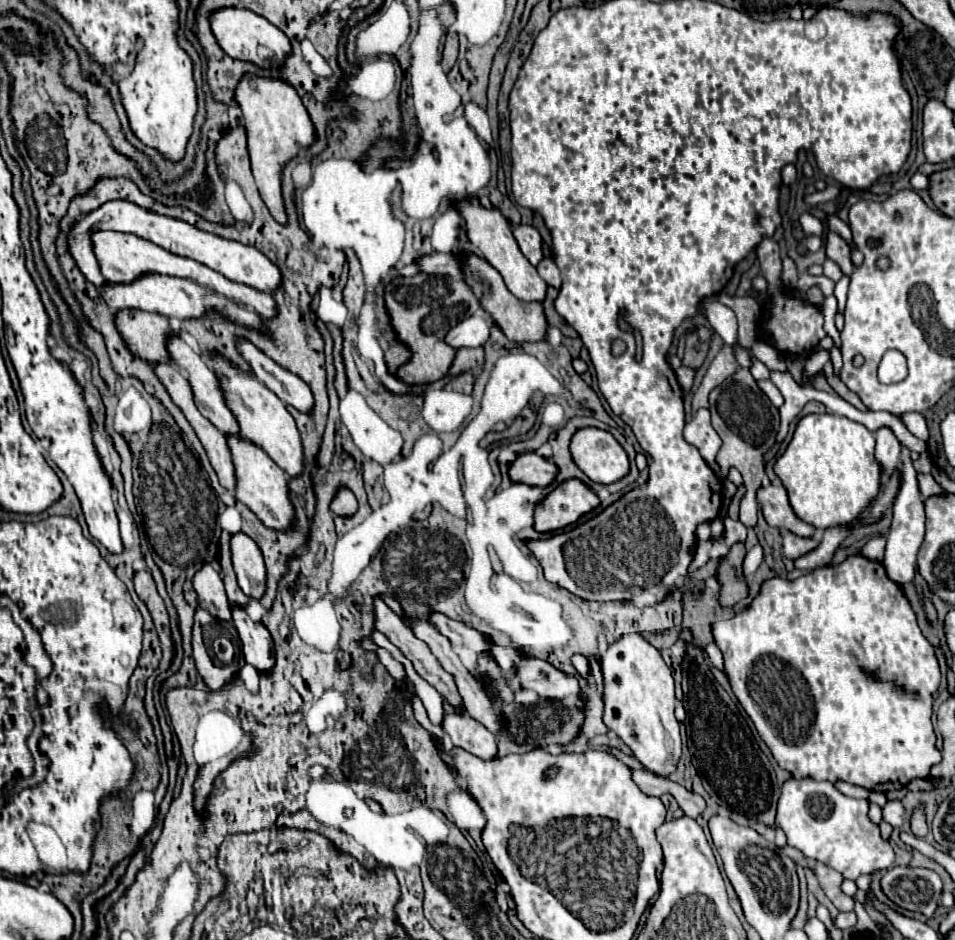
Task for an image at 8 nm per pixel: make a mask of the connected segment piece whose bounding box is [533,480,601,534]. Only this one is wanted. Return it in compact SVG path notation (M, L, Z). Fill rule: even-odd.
M567 480L535 508L533 528L543 534L561 530L595 510L599 504L601 502L591 488L579 480Z

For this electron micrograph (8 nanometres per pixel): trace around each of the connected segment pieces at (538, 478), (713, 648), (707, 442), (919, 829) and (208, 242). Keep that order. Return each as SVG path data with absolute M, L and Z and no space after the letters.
M527 452L521 454L509 468L509 476L513 482L523 482L529 486L549 486L555 476L557 476L559 468L555 466L553 460L547 460L535 452Z
M707 644L707 646L705 646L705 654L707 654L709 662L711 662L715 668L723 670L723 656L721 656L717 644Z
M699 408L695 412L695 416L693 416L693 420L687 422L687 426L685 426L685 440L689 444L693 444L701 452L701 456L707 460L707 464L715 462L717 450L721 446L721 438L713 430L709 412L705 412L705 408Z
M917 810L917 812L913 814L913 818L911 818L911 832L913 832L917 838L923 838L923 836L929 832L929 828L927 828L927 824L925 824L925 814L923 814L923 810Z
M115 200L115 202L103 204L101 208L97 208L91 214L83 216L75 224L75 228L71 232L71 238L69 238L69 248L71 248L73 258L77 260L79 270L95 286L103 286L103 282L107 282L103 278L103 274L99 274L99 262L95 262L95 254L91 250L91 234L95 230L113 230L113 232L135 234L139 238L145 238L145 240L165 248L171 254L185 256L185 258L191 258L195 262L201 262L201 264L209 266L211 270L223 274L225 278L229 278L233 282L239 282L239 284L247 284L247 286L251 286L259 292L273 294L283 284L281 270L257 248L245 246L245 244L239 244L239 242L233 242L233 240L225 240L225 238L219 238L219 236L209 234L209 232L203 232L203 230L199 230L199 228L195 228L195 226L191 226L183 220L175 220L175 218L167 218L167 216L147 212L145 208L141 208L137 204L125 202L125 200Z

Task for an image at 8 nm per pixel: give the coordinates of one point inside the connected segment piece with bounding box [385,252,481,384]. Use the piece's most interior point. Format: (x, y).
(422, 308)

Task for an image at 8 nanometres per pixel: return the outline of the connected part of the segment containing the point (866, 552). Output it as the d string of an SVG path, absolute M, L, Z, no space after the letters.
M879 536L879 538L869 540L869 542L863 546L861 554L863 554L865 558L871 558L871 560L883 560L883 550L885 550L885 536Z

